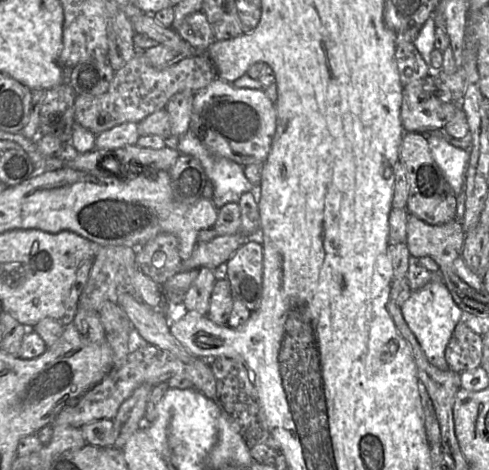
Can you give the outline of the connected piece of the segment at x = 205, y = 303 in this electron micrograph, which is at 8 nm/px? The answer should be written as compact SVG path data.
M199 268L199 274L186 292L181 309L207 315L210 307L211 294L217 280L217 271L210 268Z

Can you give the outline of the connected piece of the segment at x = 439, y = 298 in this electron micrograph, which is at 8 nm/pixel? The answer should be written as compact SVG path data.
M432 281L419 290L411 291L401 311L428 361L440 370L449 369L445 350L456 325L467 312L463 312L458 307L444 282Z

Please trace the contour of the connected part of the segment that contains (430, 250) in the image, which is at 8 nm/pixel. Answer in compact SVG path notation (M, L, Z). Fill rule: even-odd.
M409 214L407 246L410 256L432 258L439 267L451 266L461 256L465 234L458 219L430 225Z

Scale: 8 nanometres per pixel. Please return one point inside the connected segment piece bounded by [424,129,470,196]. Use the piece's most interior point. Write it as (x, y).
(453, 162)

